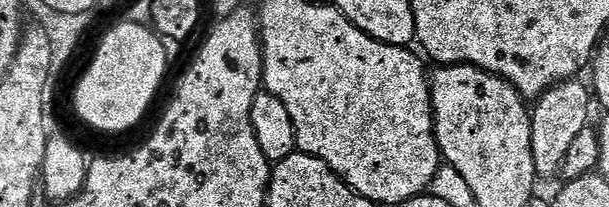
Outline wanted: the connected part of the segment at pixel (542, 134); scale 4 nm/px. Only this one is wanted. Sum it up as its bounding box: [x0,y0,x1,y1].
[531,79,591,177]

